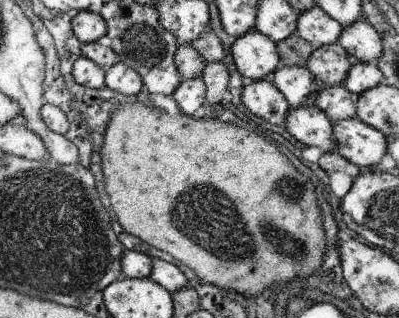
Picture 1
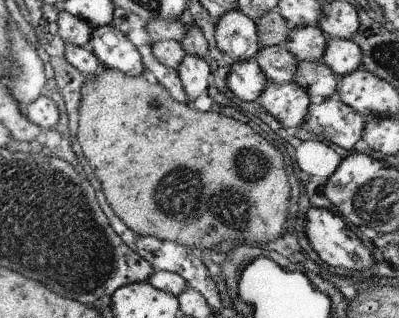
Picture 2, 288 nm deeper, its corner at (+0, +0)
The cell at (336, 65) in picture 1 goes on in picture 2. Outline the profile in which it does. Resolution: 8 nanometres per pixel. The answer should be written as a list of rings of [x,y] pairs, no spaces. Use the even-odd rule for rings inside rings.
[[[299,26],[289,28],[283,48],[293,54],[297,62],[321,62],[323,50],[327,46],[327,36],[319,26]]]

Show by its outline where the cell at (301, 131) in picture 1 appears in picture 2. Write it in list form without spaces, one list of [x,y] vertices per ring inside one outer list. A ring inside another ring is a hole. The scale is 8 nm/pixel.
[[[267,82],[257,102],[277,120],[277,124],[285,126],[289,132],[305,122],[309,106],[313,104],[309,92],[295,82]]]

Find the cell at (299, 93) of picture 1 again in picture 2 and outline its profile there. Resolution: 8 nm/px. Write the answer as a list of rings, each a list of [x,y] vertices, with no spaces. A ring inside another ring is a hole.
[[[265,46],[253,58],[257,60],[267,82],[277,82],[277,84],[293,82],[299,62],[283,46]]]

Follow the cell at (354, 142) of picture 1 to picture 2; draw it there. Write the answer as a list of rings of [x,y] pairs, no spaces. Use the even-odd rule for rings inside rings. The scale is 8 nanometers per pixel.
[[[335,94],[321,102],[313,102],[309,106],[305,124],[317,138],[337,144],[343,150],[351,150],[353,144],[361,140],[365,130],[365,118],[353,108],[345,106]]]

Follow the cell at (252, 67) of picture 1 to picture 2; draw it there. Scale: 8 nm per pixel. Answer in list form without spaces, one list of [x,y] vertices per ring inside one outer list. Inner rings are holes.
[[[239,8],[227,12],[215,22],[215,46],[233,62],[253,58],[261,50],[255,22]]]

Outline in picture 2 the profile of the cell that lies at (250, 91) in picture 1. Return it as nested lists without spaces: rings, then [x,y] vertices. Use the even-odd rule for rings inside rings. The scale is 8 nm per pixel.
[[[255,58],[243,60],[243,62],[233,62],[227,72],[227,88],[237,96],[239,100],[253,100],[257,102],[259,94],[263,92],[267,78],[261,72],[259,64]]]

